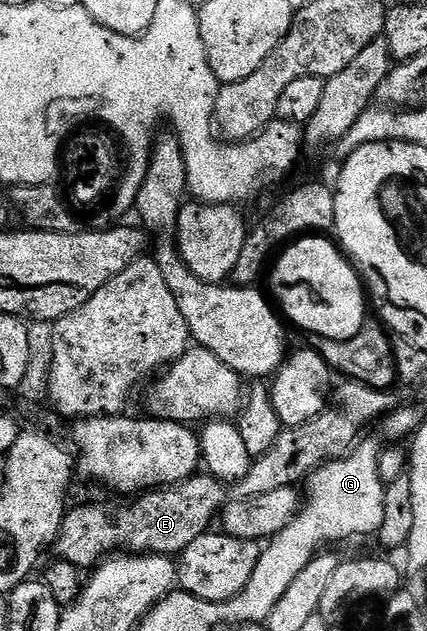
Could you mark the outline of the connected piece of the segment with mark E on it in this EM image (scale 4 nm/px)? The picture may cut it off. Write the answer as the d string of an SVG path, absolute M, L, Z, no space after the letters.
M197 473L185 483L165 486L163 489L152 489L141 494L129 507L76 507L65 514L60 532L54 544L55 554L61 559L70 561L81 569L92 569L104 562L105 559L117 553L134 555L167 555L179 557L198 536L205 534L208 527L229 502L229 488L221 479L215 479L207 473Z

